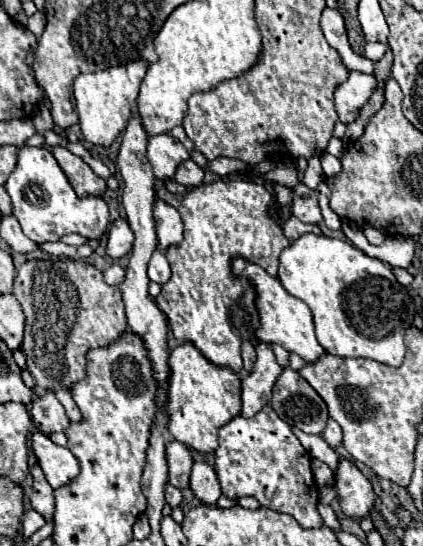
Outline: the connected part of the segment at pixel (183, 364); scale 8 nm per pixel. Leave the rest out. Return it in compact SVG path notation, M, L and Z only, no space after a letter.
M184 342L170 352L168 366L168 400L164 406L168 432L188 448L208 454L214 452L218 446L218 428L240 414L240 378L230 368L210 364L190 342Z

